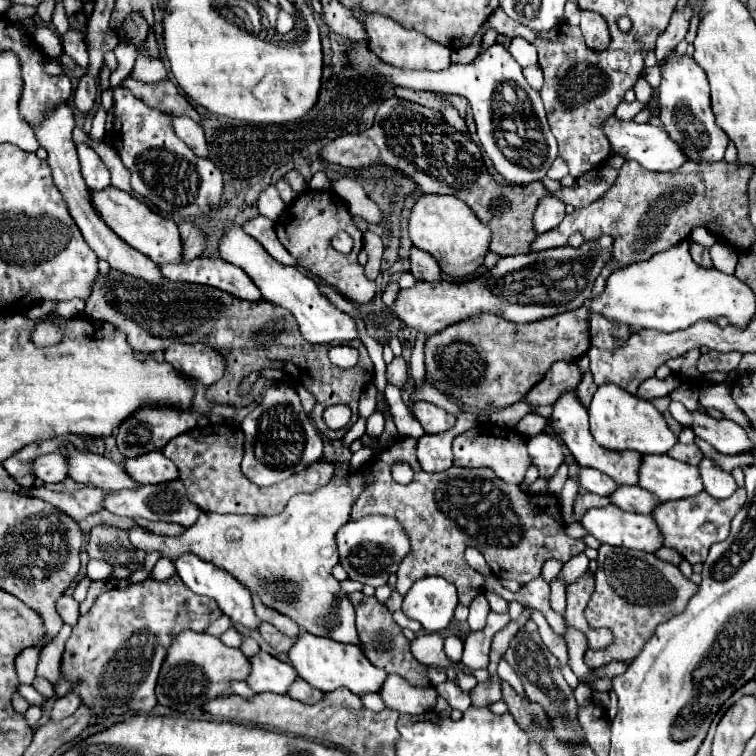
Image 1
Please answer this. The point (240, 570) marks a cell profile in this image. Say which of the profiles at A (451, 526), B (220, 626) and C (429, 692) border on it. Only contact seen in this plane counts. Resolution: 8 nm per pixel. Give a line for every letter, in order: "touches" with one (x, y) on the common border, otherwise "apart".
A: touches (358, 495)
B: apart
C: apart

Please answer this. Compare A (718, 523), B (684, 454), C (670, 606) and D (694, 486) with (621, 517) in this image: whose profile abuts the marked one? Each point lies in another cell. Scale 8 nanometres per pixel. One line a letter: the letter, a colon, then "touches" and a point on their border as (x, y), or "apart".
A: touches (658, 528)
B: apart
C: touches (627, 548)
D: apart

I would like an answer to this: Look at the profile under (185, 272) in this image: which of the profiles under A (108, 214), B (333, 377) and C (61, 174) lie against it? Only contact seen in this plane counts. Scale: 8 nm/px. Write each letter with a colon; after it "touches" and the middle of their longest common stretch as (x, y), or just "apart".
A: touches (170, 262)
B: touches (214, 287)
C: touches (161, 271)

